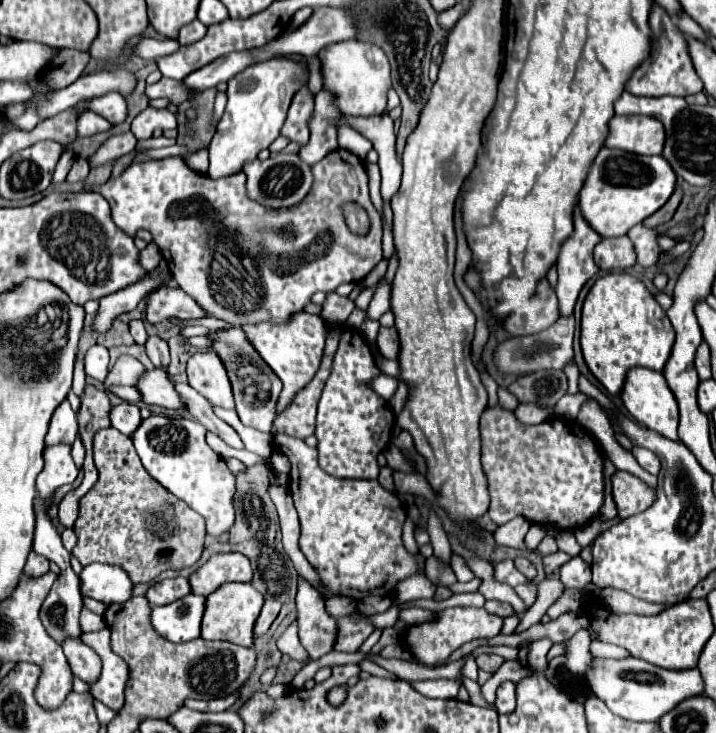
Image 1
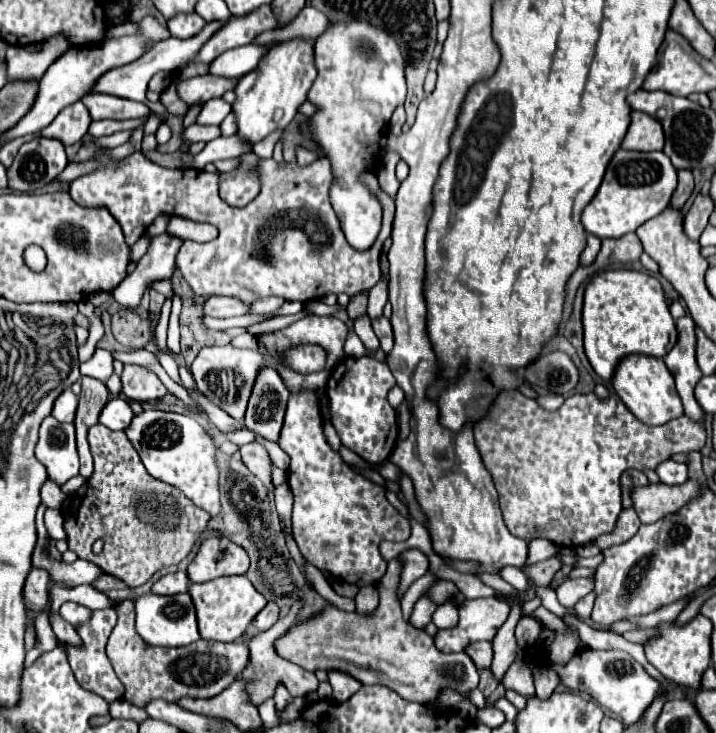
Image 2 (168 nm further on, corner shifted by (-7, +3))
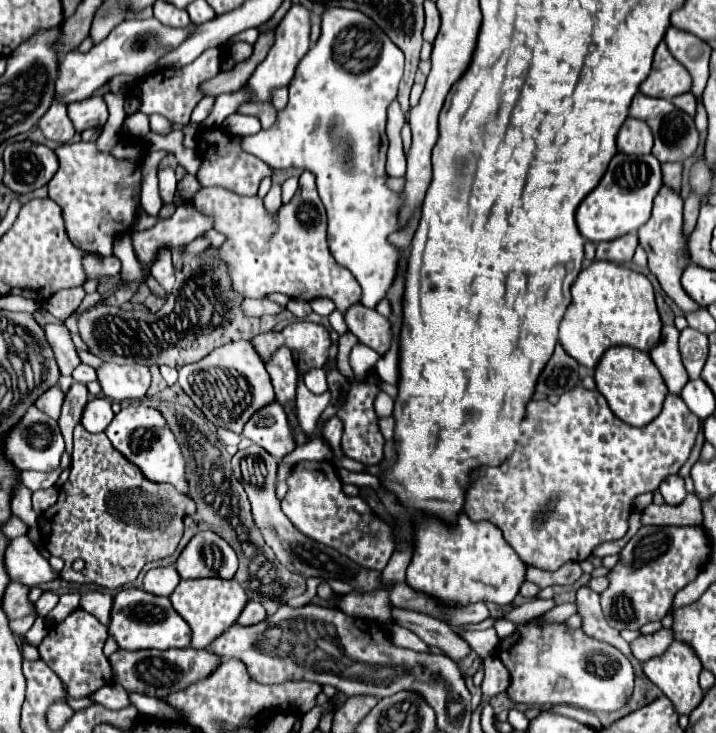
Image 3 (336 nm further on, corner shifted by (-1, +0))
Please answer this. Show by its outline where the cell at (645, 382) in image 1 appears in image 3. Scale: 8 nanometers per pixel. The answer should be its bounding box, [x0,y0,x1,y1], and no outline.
[594,346,668,426]

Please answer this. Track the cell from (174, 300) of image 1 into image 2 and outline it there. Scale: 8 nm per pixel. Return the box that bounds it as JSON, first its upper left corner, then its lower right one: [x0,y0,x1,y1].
[204,297,250,317]

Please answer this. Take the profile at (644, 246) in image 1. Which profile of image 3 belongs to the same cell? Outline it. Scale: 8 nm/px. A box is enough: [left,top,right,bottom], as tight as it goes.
[638,186,700,314]

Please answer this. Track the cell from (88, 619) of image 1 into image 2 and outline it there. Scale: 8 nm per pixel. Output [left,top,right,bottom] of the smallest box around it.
[60,601,90,625]

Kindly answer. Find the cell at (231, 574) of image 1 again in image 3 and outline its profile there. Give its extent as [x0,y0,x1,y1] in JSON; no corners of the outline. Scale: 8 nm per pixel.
[176,532,238,580]

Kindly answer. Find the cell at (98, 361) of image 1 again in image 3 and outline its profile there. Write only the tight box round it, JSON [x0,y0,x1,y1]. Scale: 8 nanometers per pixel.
[72,364,96,384]

